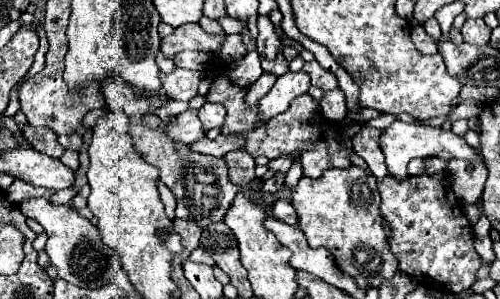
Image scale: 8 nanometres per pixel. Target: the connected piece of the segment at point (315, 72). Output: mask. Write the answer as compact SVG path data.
M318 61L304 63L302 71L306 71L306 73L310 75L310 79L312 79L312 85L320 87L322 91L332 91L332 89L338 89L338 81L336 81L334 73L330 73L330 71L322 69L322 67L318 65Z

